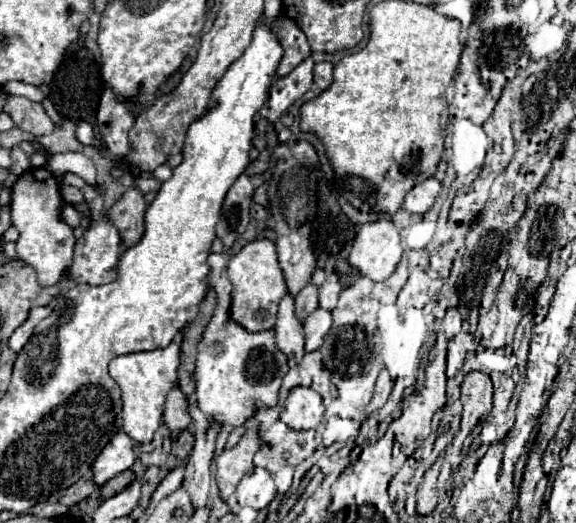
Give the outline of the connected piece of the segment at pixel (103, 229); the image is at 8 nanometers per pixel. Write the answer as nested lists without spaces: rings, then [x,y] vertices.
[[[66,173],[64,181],[74,185],[74,187],[78,187],[82,191],[82,195],[84,195],[84,199],[86,199],[90,211],[92,211],[90,227],[76,241],[76,247],[74,247],[74,263],[72,263],[72,269],[70,269],[70,277],[76,283],[88,283],[88,285],[110,283],[110,281],[116,279],[116,265],[118,265],[118,259],[120,259],[120,253],[122,253],[120,233],[118,233],[118,229],[114,229],[114,225],[106,217],[106,211],[102,207],[102,199],[98,195],[98,189],[90,187],[82,177],[78,177],[74,173]]]

